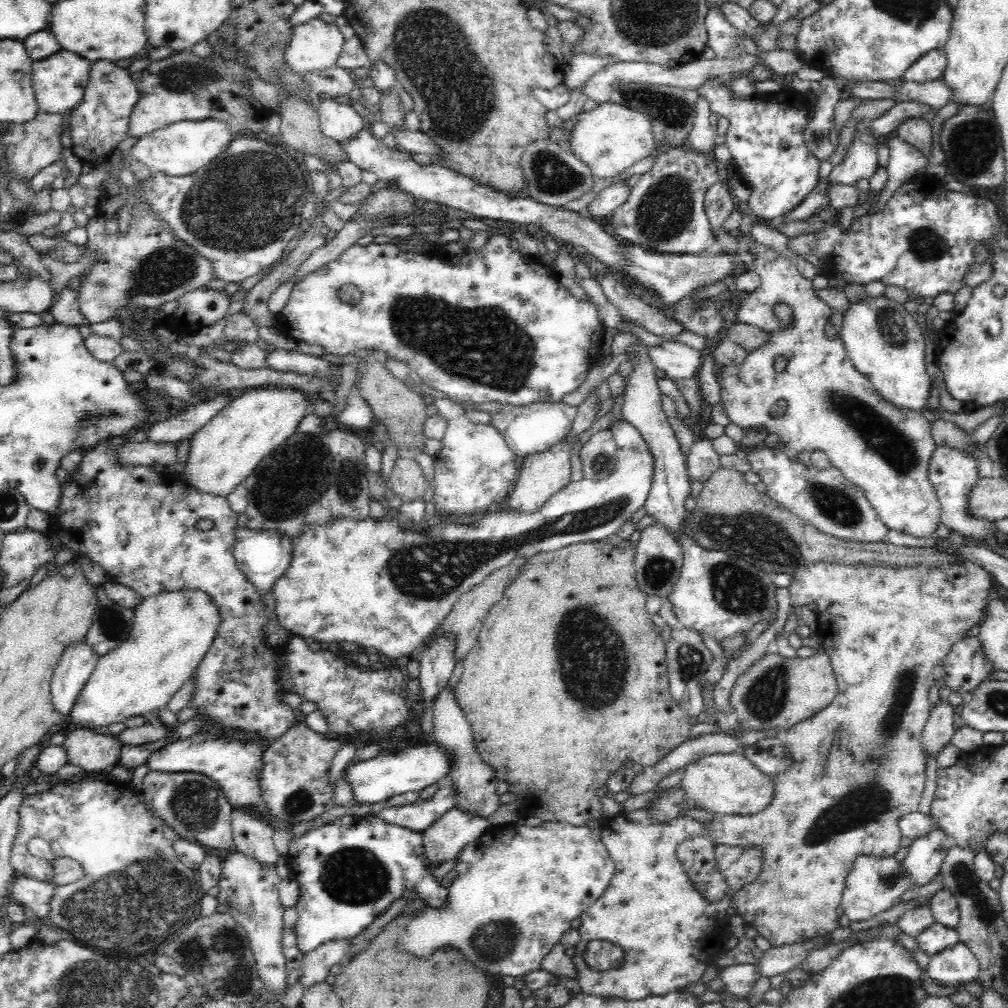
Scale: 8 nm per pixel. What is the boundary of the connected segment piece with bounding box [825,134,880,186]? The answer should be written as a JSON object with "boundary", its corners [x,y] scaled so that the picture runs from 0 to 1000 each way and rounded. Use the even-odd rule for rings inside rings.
{"boundary":[[[850,133],[840,156],[825,167],[818,178],[821,184],[848,185],[853,179],[863,182],[872,168],[870,142],[865,135]]]}

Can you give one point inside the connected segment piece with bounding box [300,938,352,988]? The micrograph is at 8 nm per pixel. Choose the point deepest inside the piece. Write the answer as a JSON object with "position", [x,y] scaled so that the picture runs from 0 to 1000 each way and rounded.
{"position":[313,958]}

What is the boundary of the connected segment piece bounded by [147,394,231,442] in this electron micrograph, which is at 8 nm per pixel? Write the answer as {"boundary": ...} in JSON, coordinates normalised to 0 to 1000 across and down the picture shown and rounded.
{"boundary":[[[221,391],[185,402],[177,412],[156,419],[149,425],[146,435],[153,438],[185,437],[212,413],[216,413],[218,407],[222,407],[228,401],[228,397],[228,394]]]}

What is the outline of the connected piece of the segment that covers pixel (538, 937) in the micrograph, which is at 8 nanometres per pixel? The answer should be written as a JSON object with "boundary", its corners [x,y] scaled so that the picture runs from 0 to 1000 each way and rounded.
{"boundary":[[[540,813],[534,819],[527,820],[524,818],[516,818],[515,816],[502,816],[500,818],[485,818],[484,823],[473,831],[460,839],[460,841],[454,845],[454,847],[449,851],[452,854],[453,870],[444,882],[444,897],[438,899],[438,901],[429,901],[420,897],[420,899],[412,900],[410,897],[411,911],[407,915],[407,921],[405,921],[405,927],[403,931],[399,933],[401,938],[415,946],[415,948],[425,948],[429,942],[433,940],[438,940],[438,938],[452,938],[456,940],[462,950],[466,954],[470,954],[472,958],[476,958],[478,962],[482,964],[492,964],[499,968],[500,966],[505,966],[506,968],[516,968],[522,967],[525,964],[536,961],[536,954],[538,951],[548,942],[549,938],[557,935],[557,931],[560,926],[565,922],[565,915],[569,911],[574,910],[575,906],[578,906],[587,896],[591,895],[595,891],[599,884],[605,879],[607,871],[611,865],[609,856],[607,856],[606,851],[603,849],[602,843],[594,832],[594,823],[587,824],[580,819],[567,819],[563,815],[548,815],[546,813]]]}

